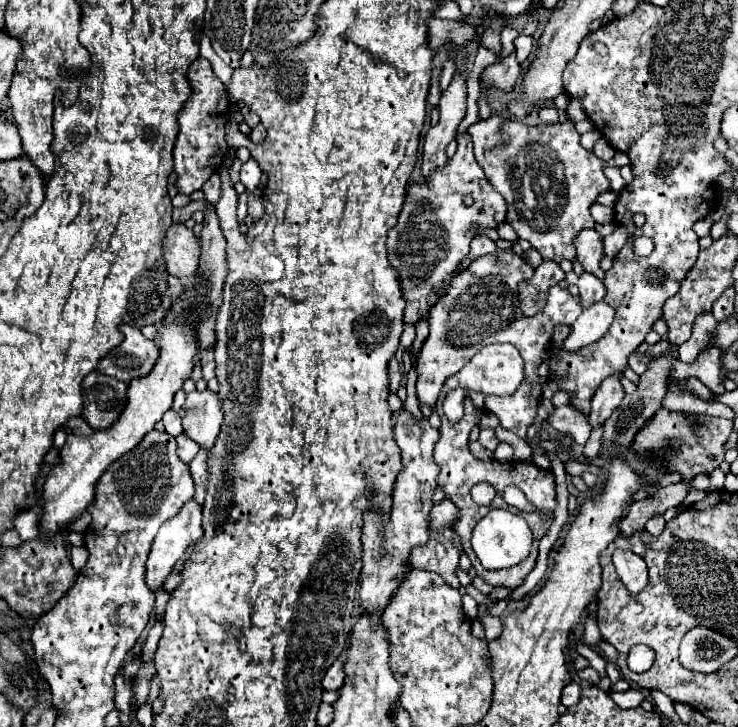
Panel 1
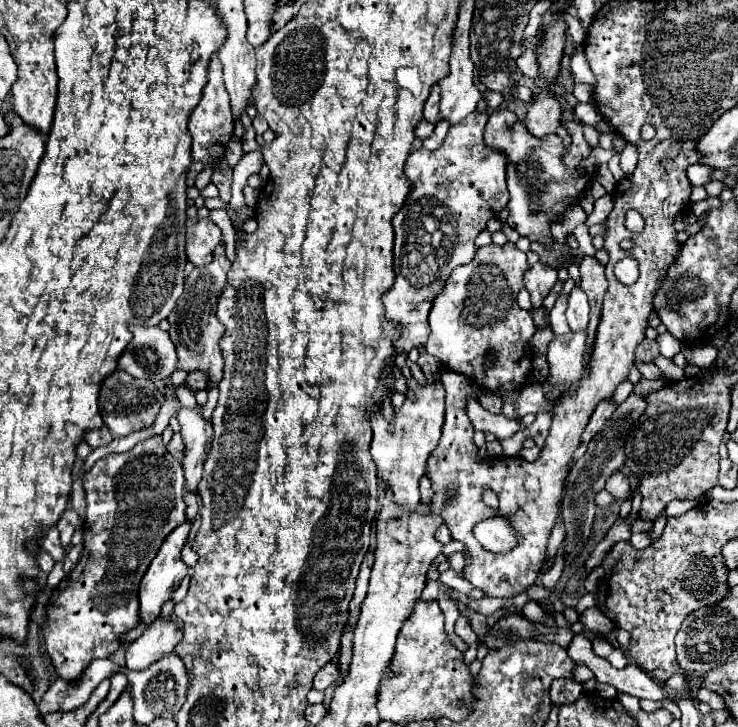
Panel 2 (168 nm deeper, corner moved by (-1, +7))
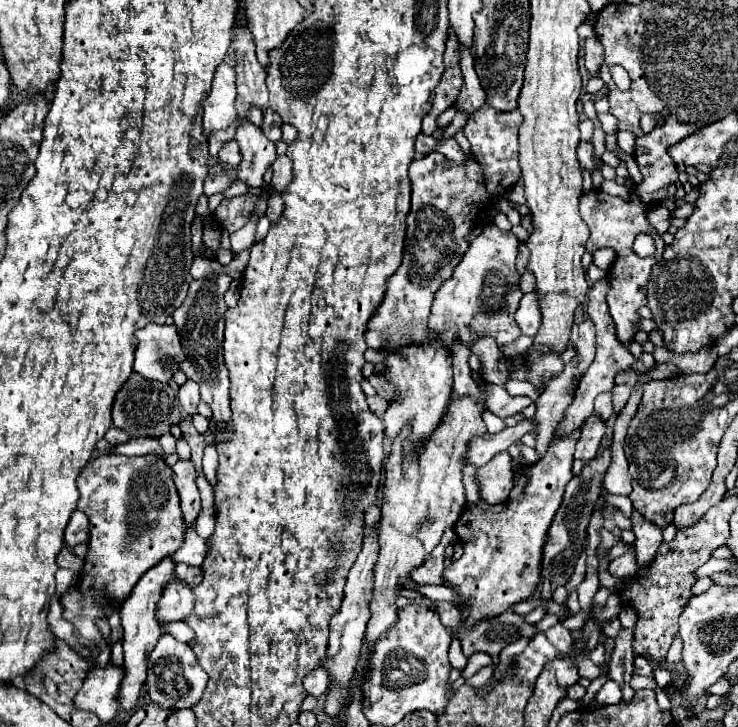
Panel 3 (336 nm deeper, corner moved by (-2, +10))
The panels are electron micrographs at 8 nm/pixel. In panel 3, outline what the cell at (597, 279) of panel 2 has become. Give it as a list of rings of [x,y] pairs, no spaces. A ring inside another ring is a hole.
[[[602,278],[598,282],[594,282],[588,290],[588,316],[594,320],[596,324],[596,358],[594,362],[590,364],[590,368],[586,370],[586,374],[580,378],[580,384],[578,384],[578,392],[576,392],[576,398],[572,402],[572,406],[566,410],[564,414],[564,422],[560,422],[560,432],[556,432],[556,436],[560,434],[570,434],[572,430],[580,428],[582,422],[586,418],[592,416],[592,410],[594,410],[594,400],[598,394],[602,392],[610,392],[614,388],[614,378],[618,372],[630,368],[636,358],[616,340],[614,336],[614,322],[612,322],[612,316],[608,314],[608,306],[606,306],[606,294],[610,290],[610,284],[608,284],[608,278]]]

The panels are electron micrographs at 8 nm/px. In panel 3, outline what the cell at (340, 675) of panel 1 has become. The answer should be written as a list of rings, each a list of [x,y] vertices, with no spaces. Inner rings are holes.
[[[318,666],[316,670],[312,670],[304,678],[304,688],[308,690],[308,694],[312,694],[316,698],[322,698],[328,692],[328,686],[330,686],[330,674],[322,666]]]

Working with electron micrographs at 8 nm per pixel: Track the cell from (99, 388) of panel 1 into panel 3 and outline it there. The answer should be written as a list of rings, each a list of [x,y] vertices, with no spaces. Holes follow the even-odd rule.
[[[136,372],[130,374],[130,378],[118,390],[112,404],[112,424],[124,432],[130,432],[134,438],[138,436],[160,438],[162,434],[170,432],[170,426],[178,424],[180,418],[182,418],[182,412],[178,406],[176,388],[172,384],[146,380]]]

